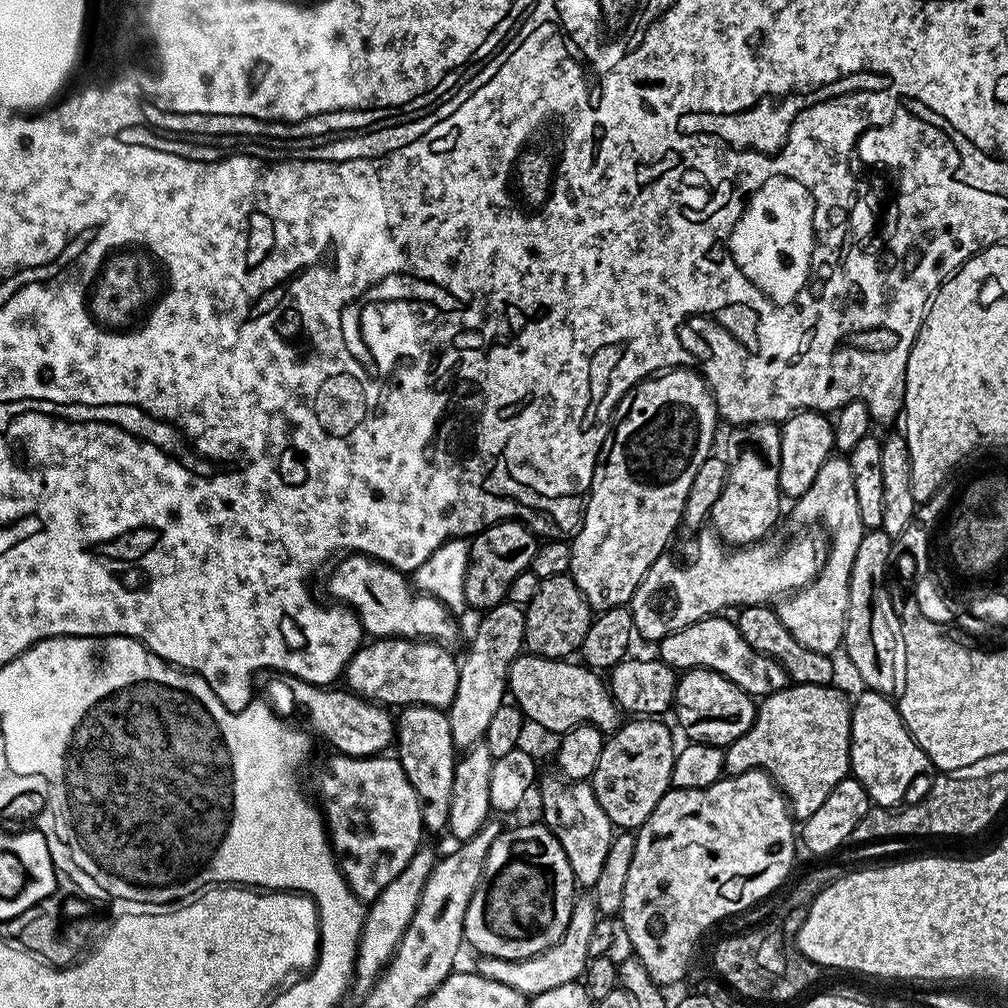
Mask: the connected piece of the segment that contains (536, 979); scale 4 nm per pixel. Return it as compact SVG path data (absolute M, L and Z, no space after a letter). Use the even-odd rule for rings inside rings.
M588 898L577 899L572 906L570 922L567 930L564 931L564 937L554 946L525 960L503 960L493 956L480 956L477 964L474 964L475 971L486 978L494 978L494 982L514 986L514 990L529 998L542 994L542 990L554 990L554 986L566 986L566 982L577 982L585 975L590 963L590 937L594 935L597 919L595 903Z

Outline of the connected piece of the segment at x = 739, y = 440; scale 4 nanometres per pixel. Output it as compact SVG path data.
M741 424L733 427L732 445L728 452L732 458L727 461L728 476L722 486L722 492L710 515L711 531L719 536L729 546L747 546L765 539L764 536L780 520L780 500L782 493L778 474L780 473L780 459L782 458L782 442L780 441L781 429L774 424Z

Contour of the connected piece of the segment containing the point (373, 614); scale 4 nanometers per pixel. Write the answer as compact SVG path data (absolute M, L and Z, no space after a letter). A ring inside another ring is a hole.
M360 555L360 564L356 564L356 572L344 572L344 580L336 584L336 592L344 592L341 601L348 596L344 604L356 613L360 627L369 637L419 638L452 646L456 640L456 624L448 613L449 605L431 594L417 590L410 580L408 585L408 580L409 577L405 573L378 560L373 564L364 564L364 556Z

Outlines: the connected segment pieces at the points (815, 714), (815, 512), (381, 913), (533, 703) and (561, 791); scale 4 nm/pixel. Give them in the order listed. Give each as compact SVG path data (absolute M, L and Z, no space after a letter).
M789 683L788 687L772 692L759 701L756 721L734 743L724 748L725 773L737 776L743 772L764 772L776 781L776 785L788 801L792 815L803 822L815 814L818 806L830 798L830 790L838 782L849 779L851 766L851 712L850 700L832 684L810 686Z
M833 454L826 462L822 462L822 470L818 470L810 490L798 497L795 504L797 514L806 523L812 524L815 520L820 520L821 526L825 528L823 531L827 536L828 557L820 567L819 574L805 588L791 593L779 605L780 621L786 631L802 646L810 650L836 654L836 651L841 651L844 642L850 606L850 574L854 570L858 545L861 544L866 531L858 511L854 473L850 471L847 455Z
M421 846L410 858L406 870L378 894L376 900L367 905L364 913L364 925L360 931L360 941L356 951L356 970L350 985L351 995L356 998L367 996L374 982L380 977L388 960L396 952L398 942L402 942L402 934L406 934L406 926L410 926L410 918L414 918L414 910L418 908L418 898L422 898L422 886L426 886L426 878L430 878L430 870L434 870L438 852L428 846Z
M522 654L510 666L508 690L511 699L524 711L525 717L548 732L563 734L583 724L592 724L611 734L622 723L622 709L612 696L611 687L599 671L571 659L551 660L548 657Z
M556 774L543 780L544 777L538 784L540 808L544 811L543 823L558 838L562 850L566 850L566 858L570 862L570 870L577 885L581 889L590 890L602 874L606 854L610 851L614 826L610 818L606 818L606 810L598 806L598 798L594 798L591 783L569 782Z

